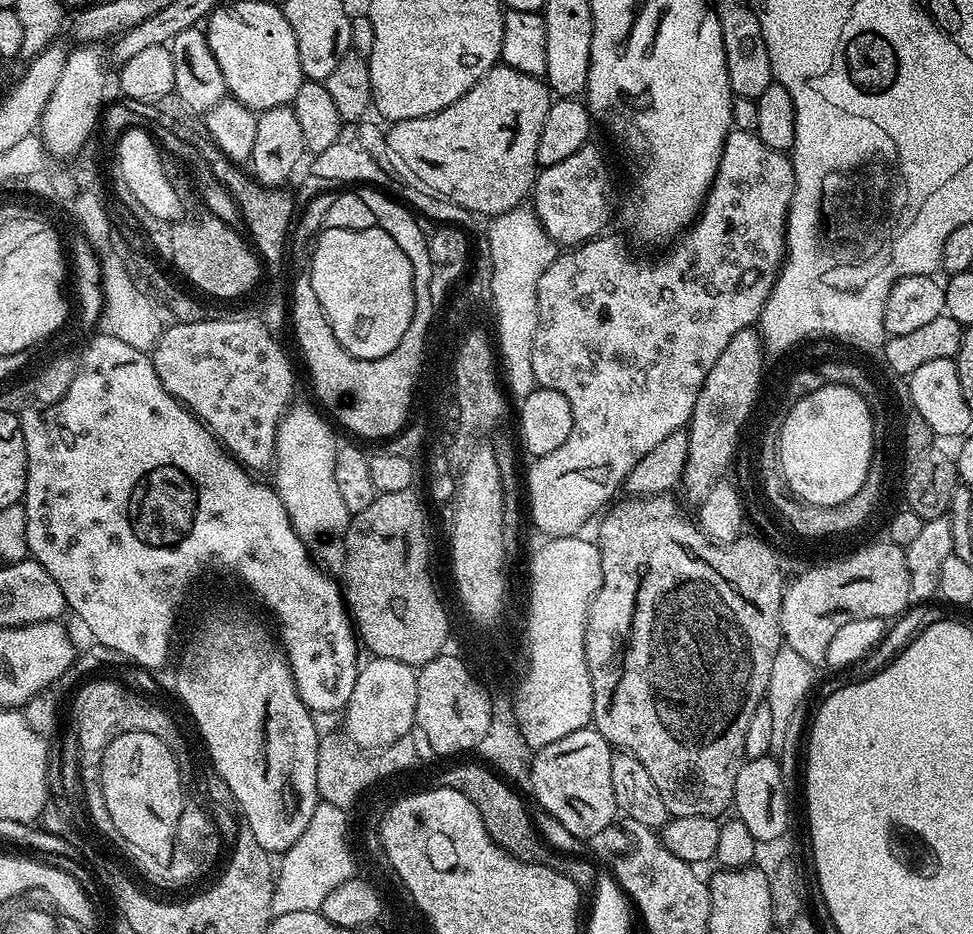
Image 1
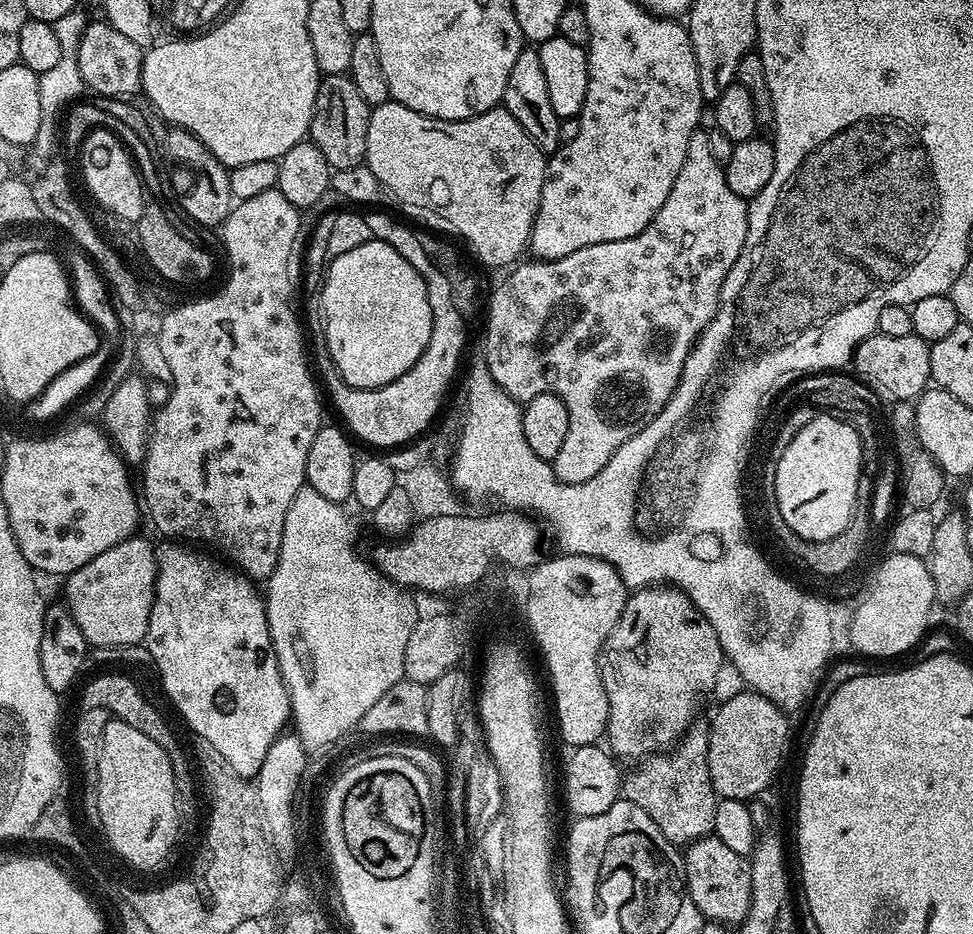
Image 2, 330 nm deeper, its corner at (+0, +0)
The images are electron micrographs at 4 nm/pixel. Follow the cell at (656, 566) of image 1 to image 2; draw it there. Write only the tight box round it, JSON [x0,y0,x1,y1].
[622,726,718,846]

